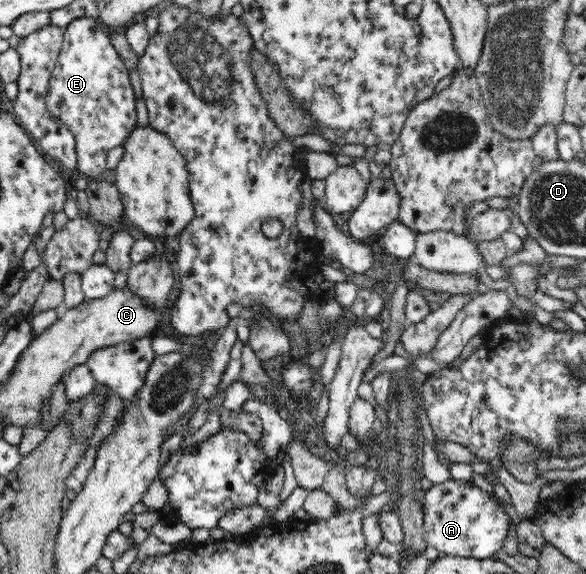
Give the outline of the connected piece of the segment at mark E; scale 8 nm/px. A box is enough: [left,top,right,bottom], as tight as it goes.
[45,17,137,179]

